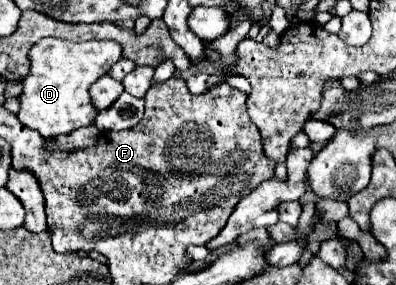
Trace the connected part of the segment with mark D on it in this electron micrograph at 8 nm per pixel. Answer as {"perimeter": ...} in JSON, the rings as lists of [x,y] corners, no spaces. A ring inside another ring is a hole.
{"perimeter":[[[43,38],[37,44],[31,46],[29,50],[29,62],[31,70],[23,78],[23,92],[19,96],[19,112],[17,118],[23,126],[29,126],[37,130],[43,138],[55,138],[59,134],[71,134],[77,128],[93,124],[97,112],[91,104],[89,88],[91,84],[101,78],[103,74],[109,72],[109,68],[121,60],[123,48],[115,40],[91,40],[91,42],[69,42],[69,40],[59,40],[59,38]]]}

